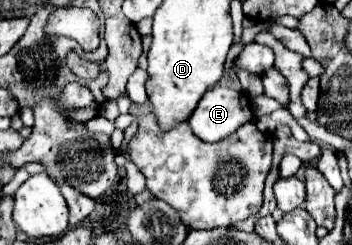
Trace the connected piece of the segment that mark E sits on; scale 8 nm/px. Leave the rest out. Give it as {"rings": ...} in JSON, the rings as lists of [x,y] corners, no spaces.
{"rings":[[[214,85],[202,95],[188,123],[198,139],[204,143],[216,143],[252,119],[254,115],[250,111],[250,99],[246,93],[238,93],[224,85]]]}

